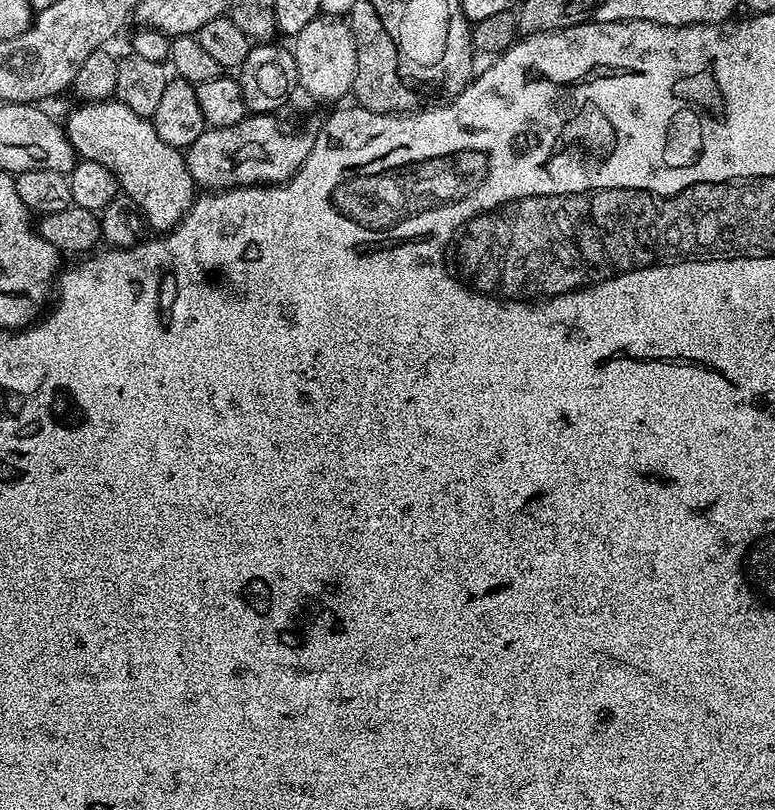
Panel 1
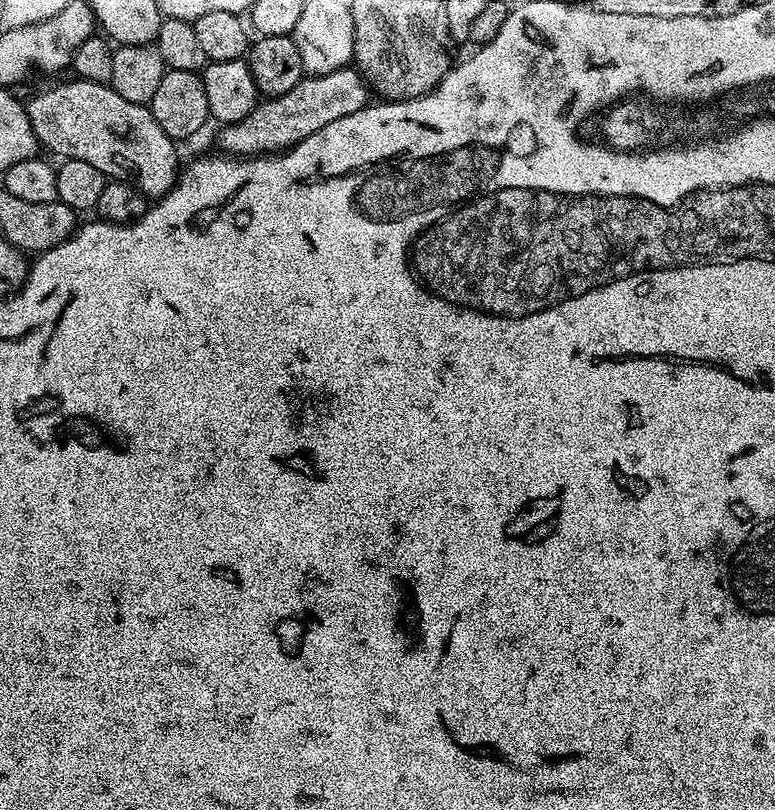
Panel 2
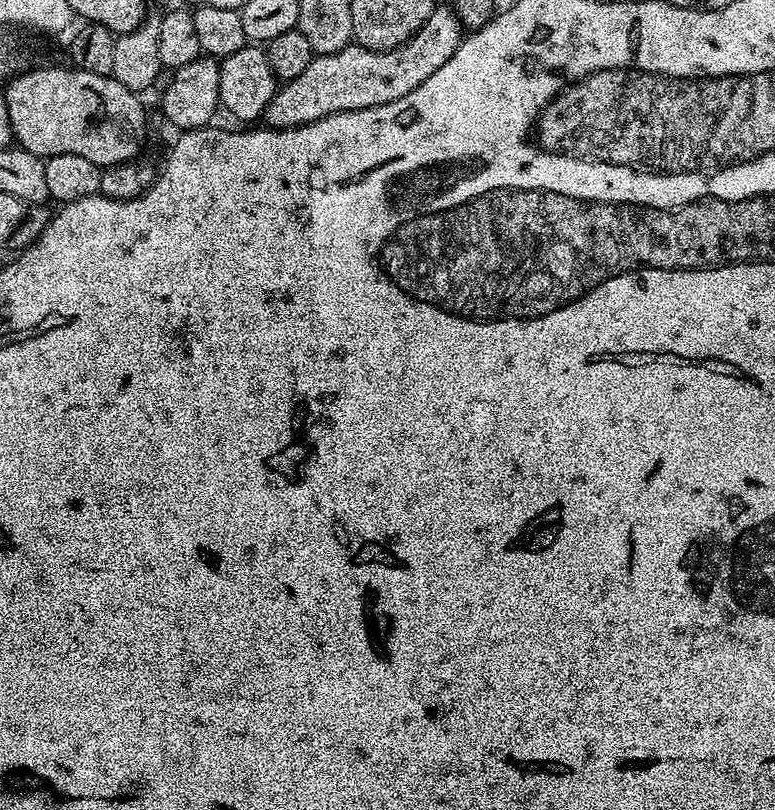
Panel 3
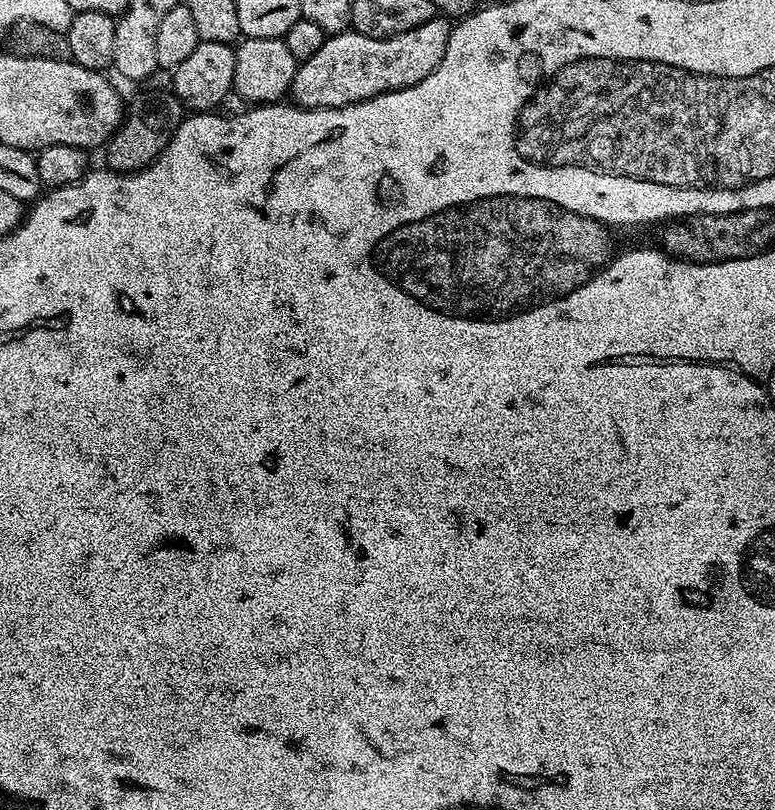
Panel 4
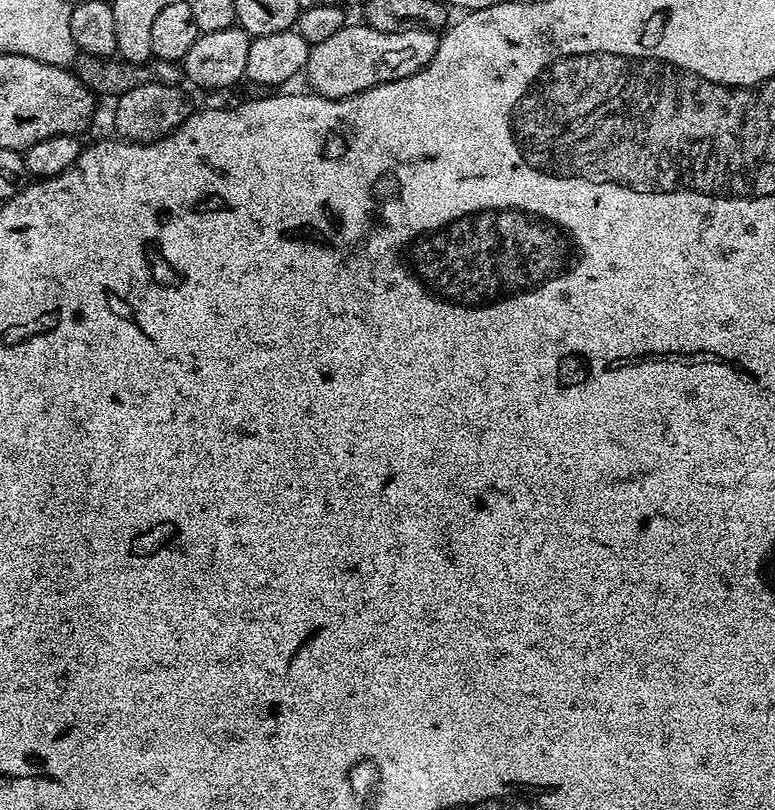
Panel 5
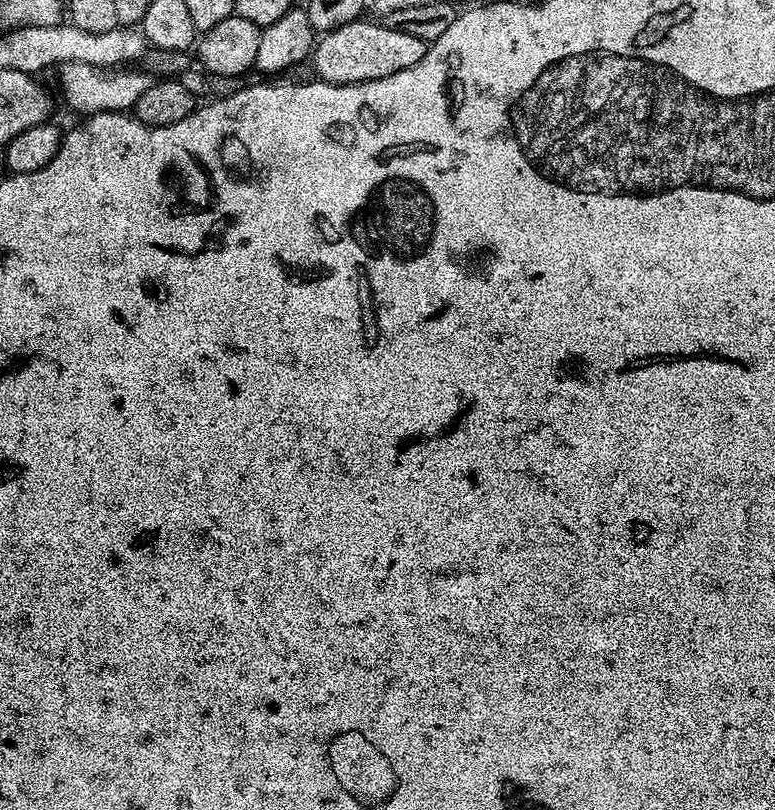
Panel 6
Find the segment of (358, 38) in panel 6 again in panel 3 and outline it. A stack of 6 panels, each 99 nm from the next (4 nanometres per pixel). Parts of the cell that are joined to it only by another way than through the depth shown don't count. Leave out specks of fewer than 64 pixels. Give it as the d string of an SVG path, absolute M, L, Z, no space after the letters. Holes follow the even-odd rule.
M433 7L430 18L410 37L406 43L399 44L389 52L375 52L369 48L363 48L361 44L350 42L342 50L331 52L325 56L313 55L310 66L298 74L298 78L283 81L277 87L274 98L266 106L262 120L269 128L296 128L299 124L313 124L327 116L333 116L339 112L353 112L363 108L382 106L386 102L398 102L398 98L406 98L410 90L418 90L434 70L446 66L450 58L454 58L454 50L464 41L466 29L460 25L460 18L456 14L455 7Z

